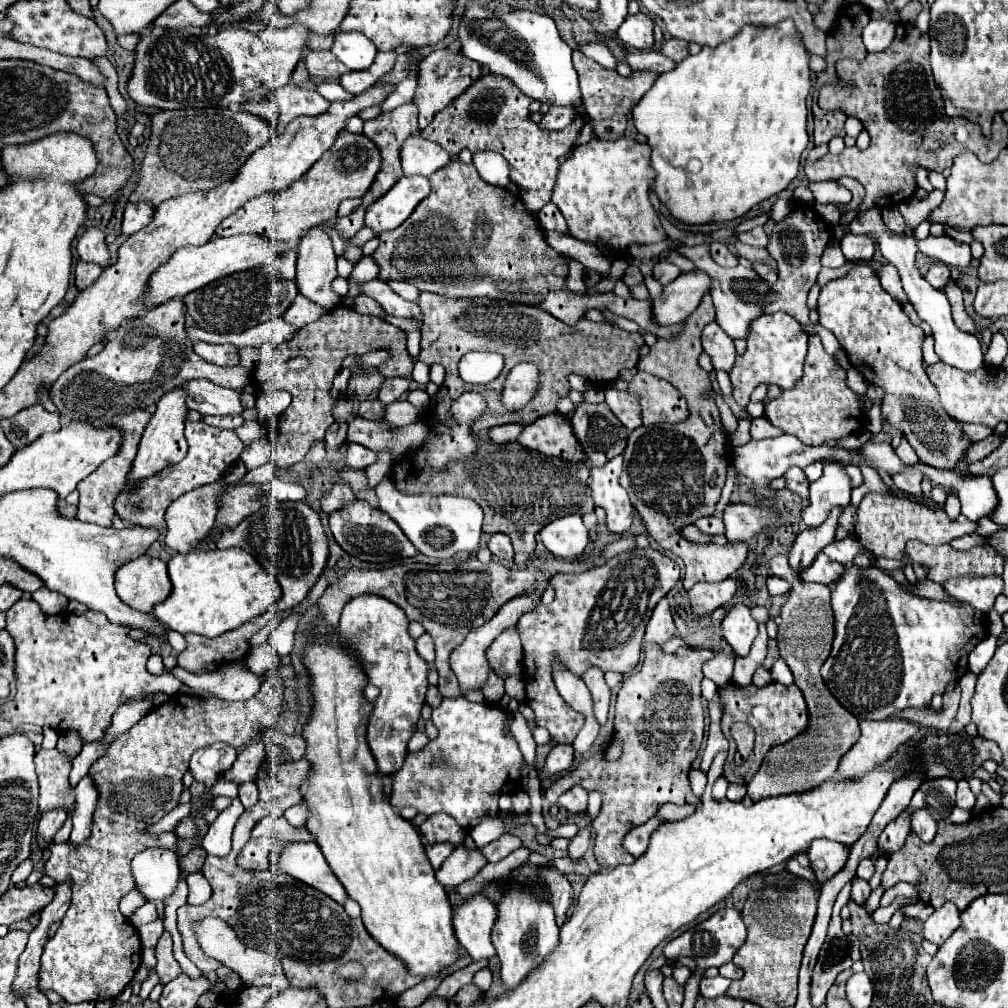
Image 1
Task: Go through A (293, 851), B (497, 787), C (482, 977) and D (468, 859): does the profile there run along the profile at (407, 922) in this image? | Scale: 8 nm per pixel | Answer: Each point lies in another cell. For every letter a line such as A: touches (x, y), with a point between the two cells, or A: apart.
A: touches (332, 869)
B: touches (392, 805)
C: apart
D: touches (437, 880)

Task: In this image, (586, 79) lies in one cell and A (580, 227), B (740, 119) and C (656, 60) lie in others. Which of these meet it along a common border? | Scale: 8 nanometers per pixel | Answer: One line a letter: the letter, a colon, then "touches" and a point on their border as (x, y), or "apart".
A: touches (610, 139)
B: touches (646, 91)
C: touches (648, 70)

